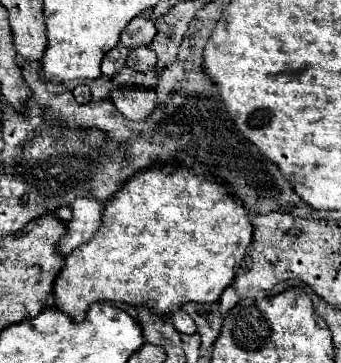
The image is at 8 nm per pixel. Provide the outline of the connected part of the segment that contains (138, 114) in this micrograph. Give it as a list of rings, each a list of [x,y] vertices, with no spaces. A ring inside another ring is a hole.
[[[132,90],[132,92],[112,92],[110,94],[114,106],[120,114],[134,122],[146,122],[148,116],[156,108],[156,92],[154,90]]]

